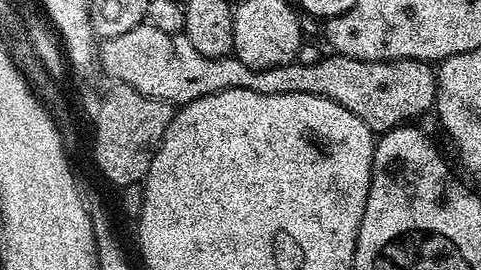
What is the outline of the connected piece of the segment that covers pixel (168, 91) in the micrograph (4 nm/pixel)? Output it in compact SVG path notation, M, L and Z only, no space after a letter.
M146 21L138 24L134 29L130 29L130 33L121 33L119 37L110 37L103 40L98 47L98 67L104 70L106 74L116 83L125 83L134 89L138 89L138 93L142 93L146 97L154 97L161 99L173 105L183 105L194 101L198 97L206 97L213 95L219 91L226 89L250 89L254 93L266 93L267 95L285 95L286 93L310 93L318 97L326 97L330 101L334 101L338 105L342 105L342 109L350 109L350 113L354 113L354 117L358 117L358 121L362 121L373 133L383 133L391 131L393 127L399 127L405 121L416 121L419 115L424 115L433 110L436 106L436 72L433 64L423 63L422 61L414 61L413 59L387 59L386 61L358 61L354 57L346 57L345 55L337 55L335 53L325 54L314 65L302 65L298 62L290 62L286 65L274 65L270 69L250 69L246 65L242 65L242 61L235 57L225 57L222 59L211 59L202 53L198 53L198 49L194 49L194 45L190 45L190 41L184 34L171 35L170 33L162 33L162 29L154 29Z

